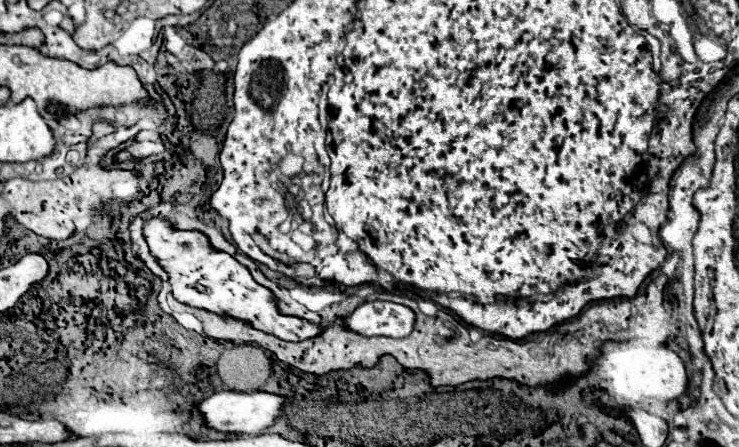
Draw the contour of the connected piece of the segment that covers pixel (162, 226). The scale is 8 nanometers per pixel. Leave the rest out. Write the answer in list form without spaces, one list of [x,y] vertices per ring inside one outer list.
[[[152,218],[144,226],[144,238],[150,246],[150,252],[158,258],[160,266],[170,274],[172,294],[180,302],[210,310],[214,314],[230,314],[232,318],[242,318],[250,322],[256,330],[274,334],[288,342],[300,342],[300,340],[320,334],[318,326],[302,318],[282,316],[276,308],[274,294],[268,288],[258,286],[254,278],[250,276],[248,268],[236,262],[230,254],[214,252],[204,234],[194,232],[194,230],[192,232],[174,230],[170,222]]]

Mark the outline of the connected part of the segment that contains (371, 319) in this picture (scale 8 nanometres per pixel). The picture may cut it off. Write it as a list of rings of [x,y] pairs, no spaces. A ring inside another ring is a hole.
[[[364,302],[346,320],[346,326],[362,336],[404,338],[414,330],[416,314],[396,302]]]

